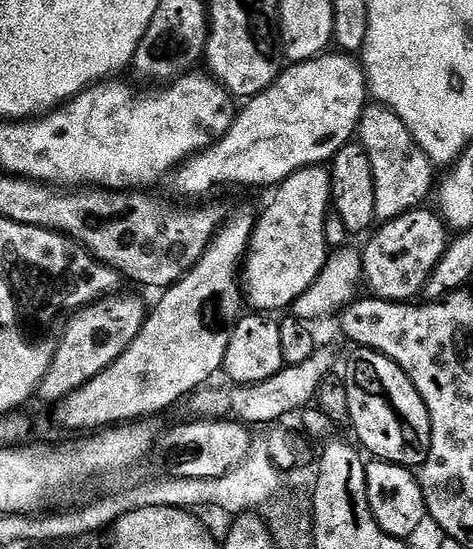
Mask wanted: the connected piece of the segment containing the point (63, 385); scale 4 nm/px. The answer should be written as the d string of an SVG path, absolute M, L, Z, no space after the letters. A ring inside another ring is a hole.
M111 294L79 307L75 316L65 321L64 331L58 342L58 349L50 363L50 369L44 374L36 393L37 399L43 400L47 406L53 406L68 394L80 390L96 374L100 374L140 334L142 323L148 315L148 304L138 296L120 296Z

